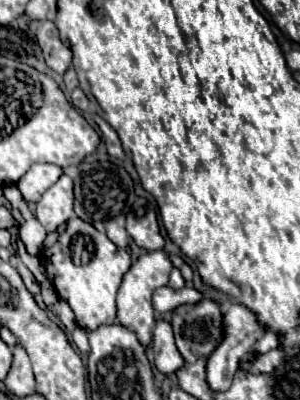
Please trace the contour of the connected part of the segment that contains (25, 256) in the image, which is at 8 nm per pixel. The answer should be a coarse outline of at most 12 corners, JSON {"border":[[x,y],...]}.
{"border":[[17,238],[17,253],[35,279],[47,279],[44,262],[39,256],[27,253]]}

